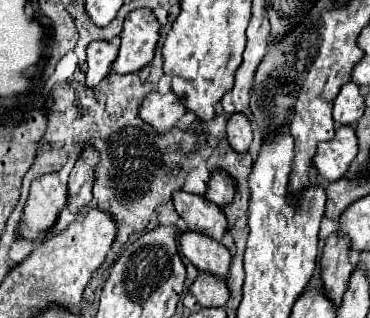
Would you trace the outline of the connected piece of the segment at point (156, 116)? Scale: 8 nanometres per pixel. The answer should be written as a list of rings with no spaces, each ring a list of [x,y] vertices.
[[[172,90],[168,94],[150,92],[140,106],[140,118],[162,134],[172,130],[184,114],[186,102],[182,102],[182,98],[178,98]]]

